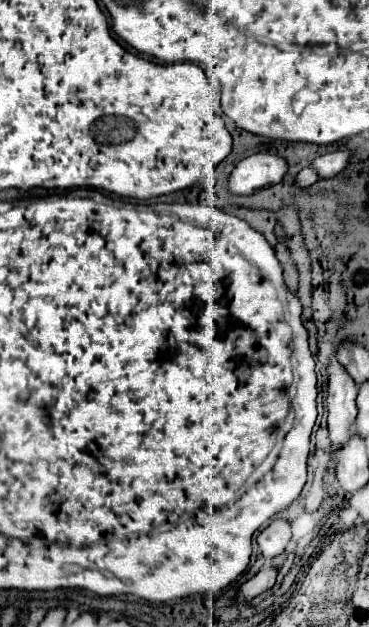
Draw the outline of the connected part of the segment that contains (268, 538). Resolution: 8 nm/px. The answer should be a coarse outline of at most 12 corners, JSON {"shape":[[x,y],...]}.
{"shape":[[272,521],[258,537],[264,557],[276,557],[290,543],[290,523]]}

